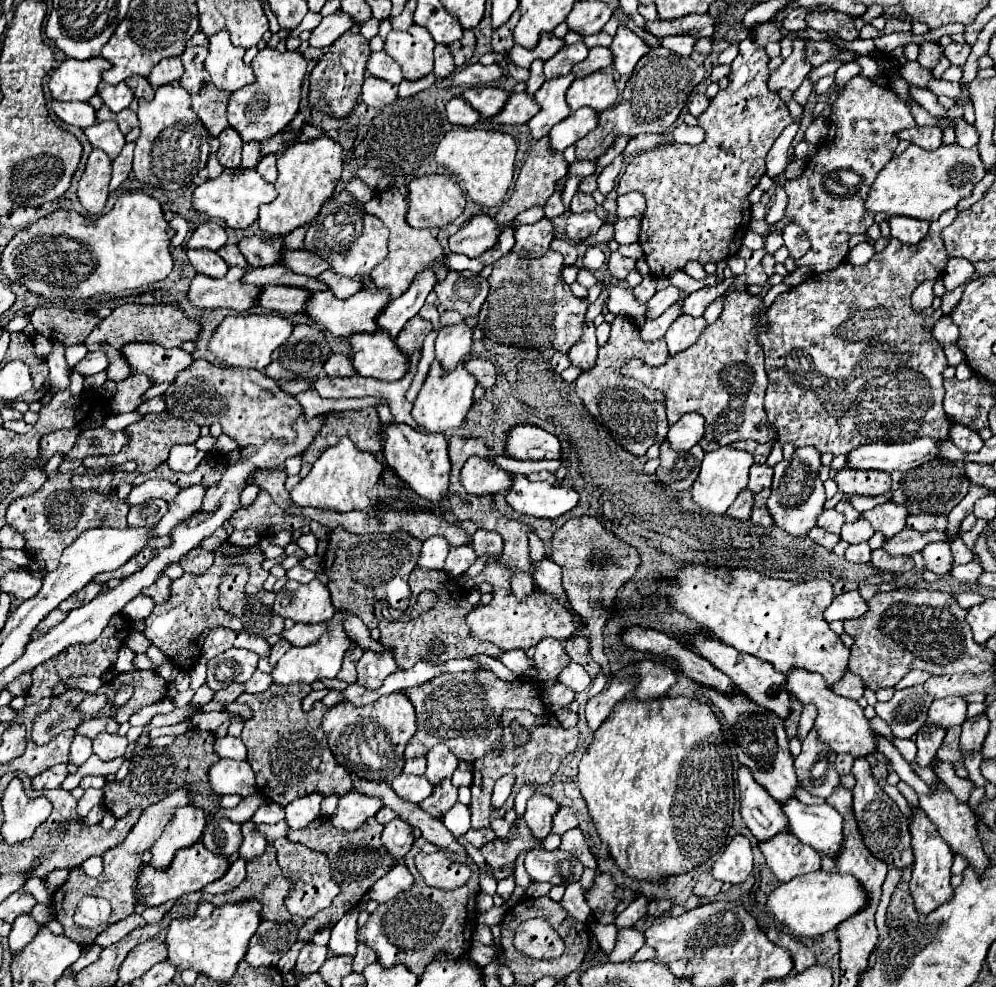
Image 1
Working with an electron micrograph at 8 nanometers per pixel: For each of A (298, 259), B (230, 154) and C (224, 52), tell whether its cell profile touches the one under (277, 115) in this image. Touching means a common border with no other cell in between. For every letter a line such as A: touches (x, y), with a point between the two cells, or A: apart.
A: apart
B: touches (237, 133)
C: touches (249, 84)

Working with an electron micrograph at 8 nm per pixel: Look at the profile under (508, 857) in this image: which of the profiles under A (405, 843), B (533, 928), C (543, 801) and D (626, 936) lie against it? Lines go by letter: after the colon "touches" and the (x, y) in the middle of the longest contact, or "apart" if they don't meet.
A: apart
B: apart
C: touches (530, 831)
D: apart

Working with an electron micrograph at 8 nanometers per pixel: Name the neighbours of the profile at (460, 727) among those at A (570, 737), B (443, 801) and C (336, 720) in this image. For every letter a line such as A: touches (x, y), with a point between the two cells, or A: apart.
A: touches (502, 728)
B: apart
C: touches (414, 718)

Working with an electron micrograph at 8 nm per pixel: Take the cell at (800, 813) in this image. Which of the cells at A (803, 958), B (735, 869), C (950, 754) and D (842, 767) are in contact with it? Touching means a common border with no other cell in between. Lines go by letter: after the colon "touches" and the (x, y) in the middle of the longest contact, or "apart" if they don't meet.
A: apart
B: apart
C: apart
D: apart

